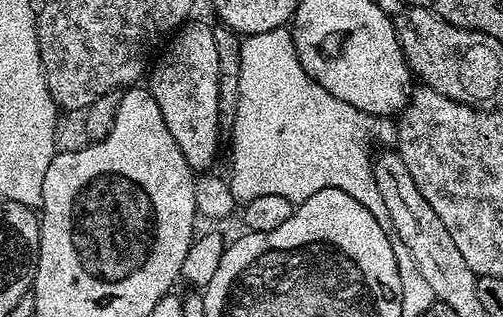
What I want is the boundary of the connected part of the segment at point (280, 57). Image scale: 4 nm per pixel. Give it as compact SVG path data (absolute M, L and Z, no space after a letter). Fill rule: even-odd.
M249 34L241 41L241 76L239 77L239 103L235 123L229 127L231 134L231 176L229 185L236 203L253 200L253 196L285 196L292 204L305 201L321 188L341 188L349 192L357 204L365 204L369 212L389 232L393 220L385 212L385 200L377 188L372 151L367 151L371 133L375 130L376 115L353 108L345 100L337 100L333 92L325 92L301 68L293 52L283 54L279 46L271 46L271 34Z

